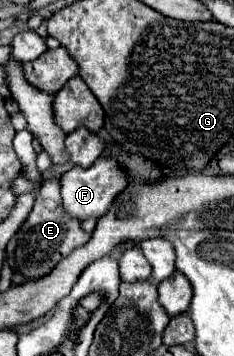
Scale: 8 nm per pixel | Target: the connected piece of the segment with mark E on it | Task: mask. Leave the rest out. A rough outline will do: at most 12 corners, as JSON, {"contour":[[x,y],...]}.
{"contour":[[60,177],[42,181],[18,231],[16,265],[48,275],[88,243],[62,207]]}

